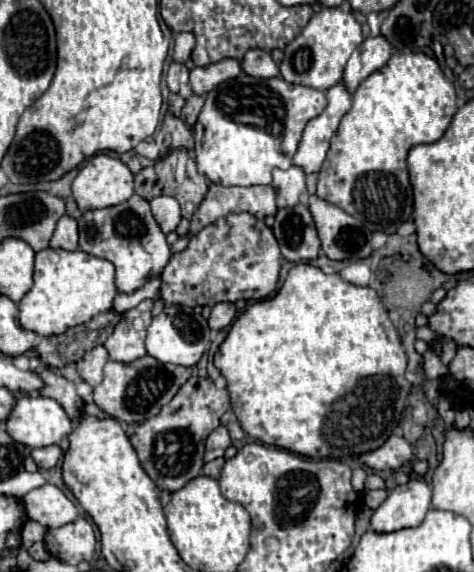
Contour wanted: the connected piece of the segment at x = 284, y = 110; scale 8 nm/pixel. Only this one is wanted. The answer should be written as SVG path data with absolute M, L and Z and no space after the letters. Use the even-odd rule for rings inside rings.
M240 74L234 80L222 82L214 90L208 92L204 108L194 124L194 140L196 140L196 164L198 172L210 178L220 186L254 186L254 184L270 184L274 168L292 166L292 156L302 138L304 126L316 118L326 108L326 94L320 90L312 90L310 86L292 86L284 82L284 78L268 78L258 80L248 74Z

